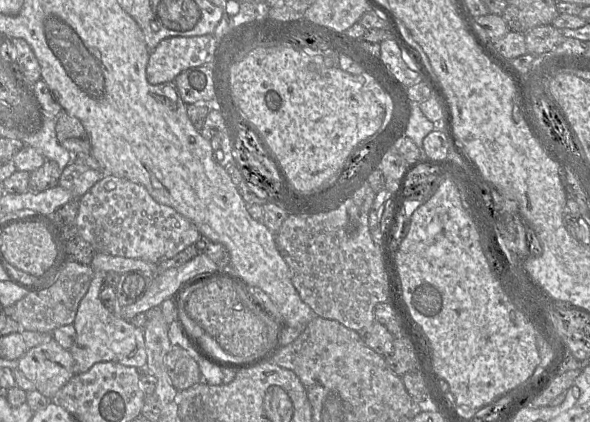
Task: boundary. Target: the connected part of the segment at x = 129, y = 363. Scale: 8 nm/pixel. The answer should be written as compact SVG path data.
M94 271L89 289L79 303L73 326L76 330L76 339L69 349L74 359L74 374L87 372L99 362L115 362L127 367L145 369L147 354L142 328L137 328L107 310L100 301L99 294L103 287L106 272Z

